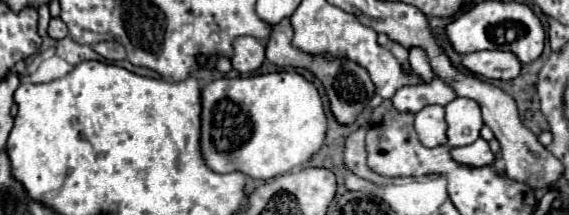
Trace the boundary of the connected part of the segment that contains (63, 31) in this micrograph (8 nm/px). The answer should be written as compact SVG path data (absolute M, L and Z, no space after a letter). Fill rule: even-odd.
M51 18L47 32L49 32L49 36L53 40L63 40L67 36L67 26L65 26L65 22L61 18Z

